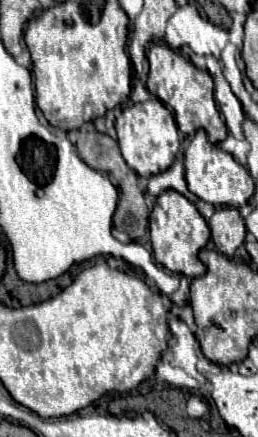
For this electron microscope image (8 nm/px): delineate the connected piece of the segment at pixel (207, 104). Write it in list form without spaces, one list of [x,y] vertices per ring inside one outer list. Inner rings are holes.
[[[150,43],[146,57],[150,63],[148,91],[172,109],[178,129],[186,135],[194,135],[196,129],[204,129],[212,143],[220,143],[222,139],[226,139],[228,131],[214,103],[214,83],[210,73],[198,69],[196,65],[182,59],[182,55],[178,55],[176,51],[172,51],[168,45],[162,43]]]

